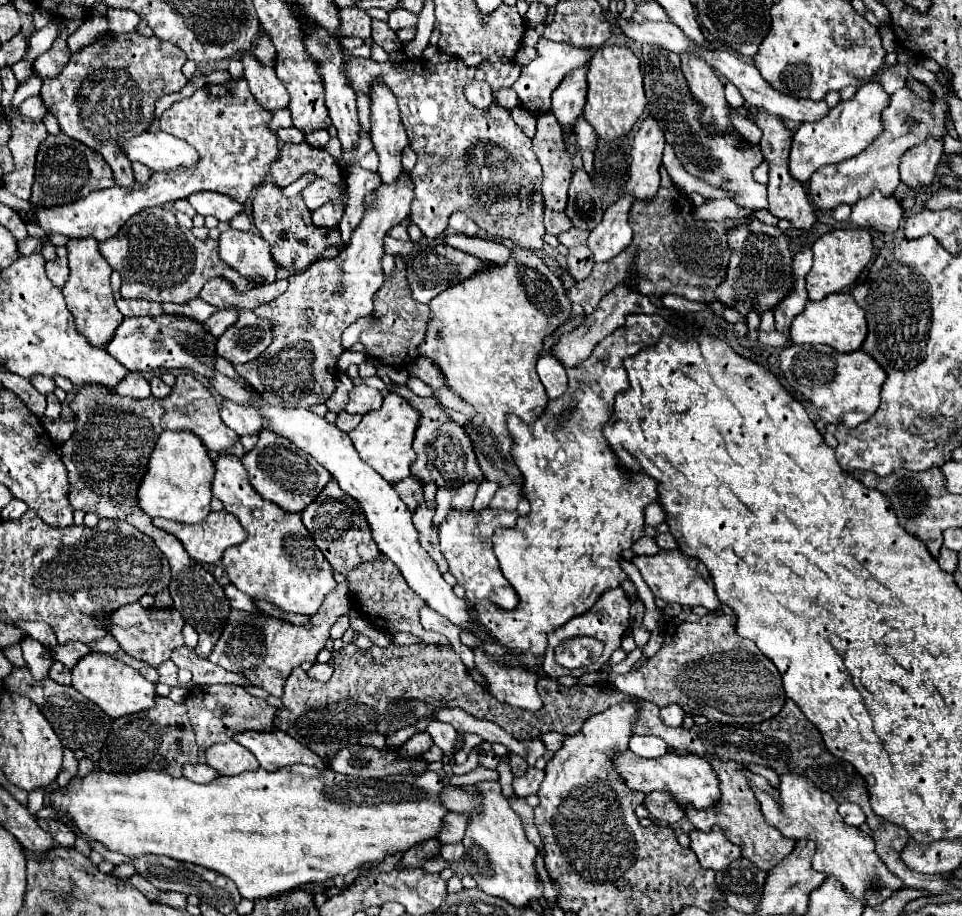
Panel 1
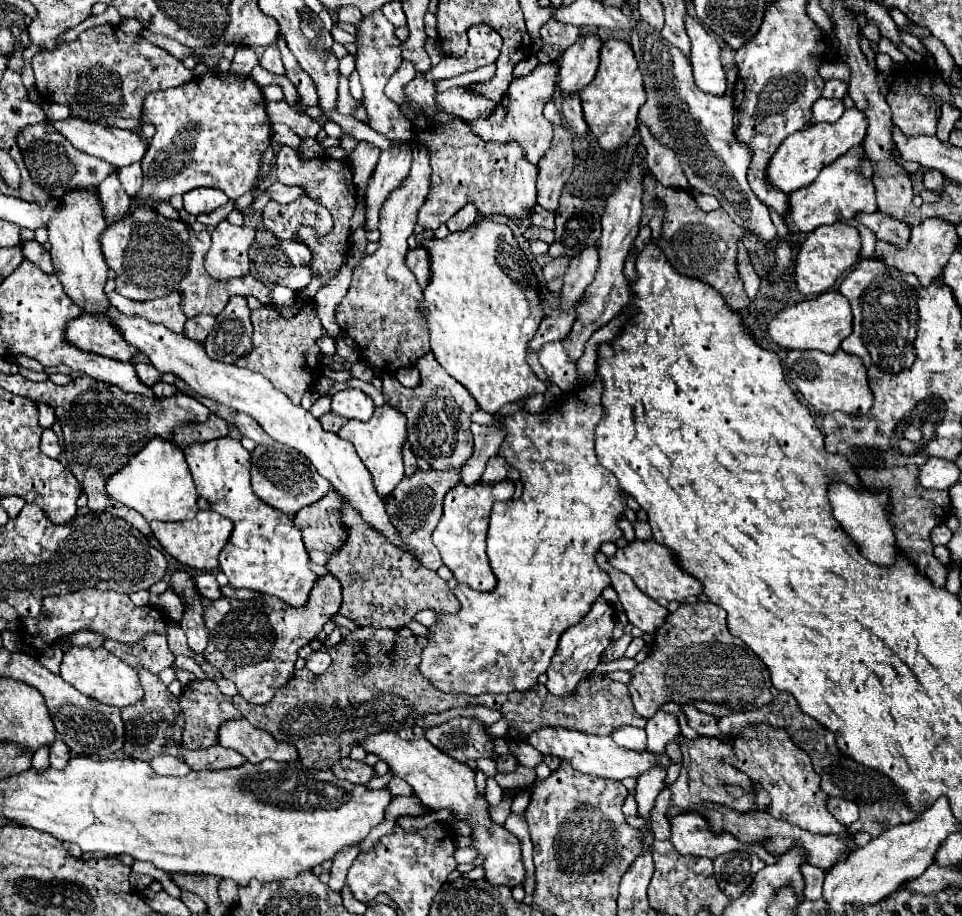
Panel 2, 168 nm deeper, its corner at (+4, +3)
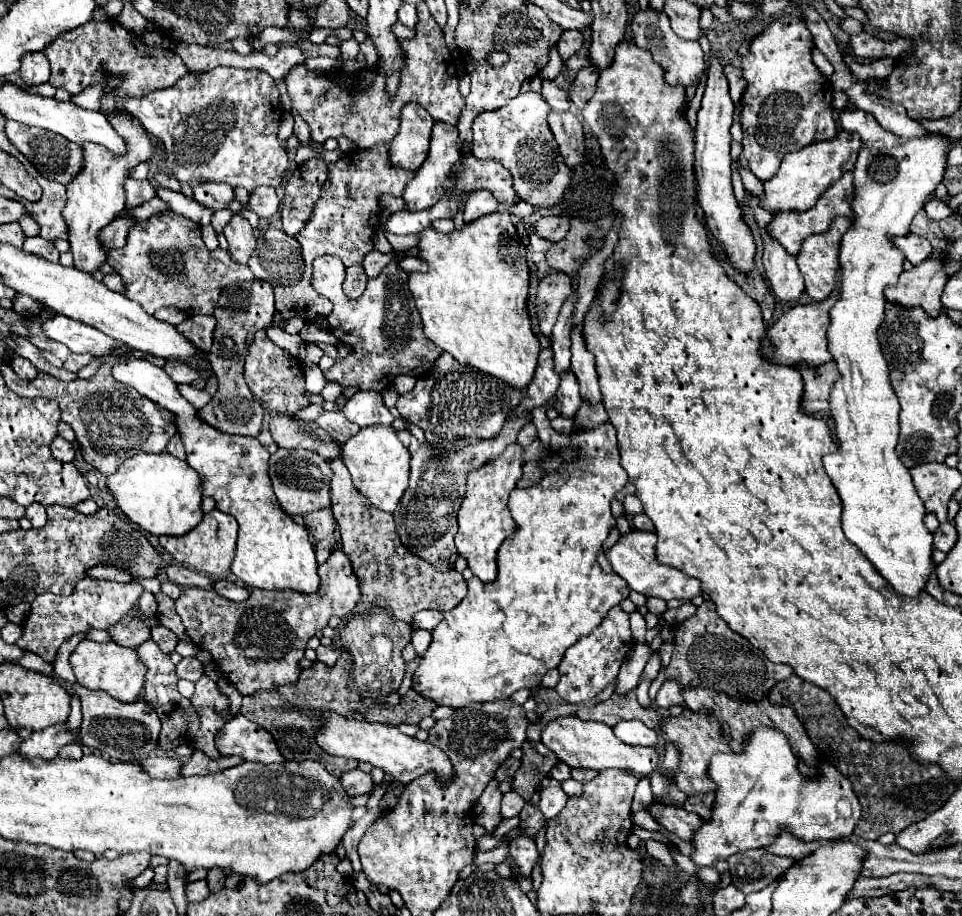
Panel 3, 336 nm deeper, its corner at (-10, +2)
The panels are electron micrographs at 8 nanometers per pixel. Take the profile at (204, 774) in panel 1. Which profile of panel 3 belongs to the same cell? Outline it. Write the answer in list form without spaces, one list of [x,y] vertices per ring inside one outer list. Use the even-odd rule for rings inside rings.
[[[152,755],[148,757],[146,761],[142,761],[142,767],[156,779],[176,779],[180,775],[180,769],[182,769],[182,761],[176,759],[176,757],[158,757],[158,755]]]

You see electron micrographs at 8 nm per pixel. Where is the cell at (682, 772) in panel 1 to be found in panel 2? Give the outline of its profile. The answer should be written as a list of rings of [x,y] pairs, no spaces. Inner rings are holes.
[[[540,728],[532,734],[528,734],[526,742],[530,746],[534,746],[536,750],[540,750],[540,754],[550,754],[550,756],[558,756],[560,760],[568,760],[574,766],[574,770],[578,770],[578,772],[594,774],[594,776],[608,778],[608,780],[624,780],[628,776],[638,778],[652,766],[664,766],[664,768],[670,766],[668,756],[626,750],[626,748],[618,746],[610,736],[590,736],[590,734],[574,730],[574,728]]]

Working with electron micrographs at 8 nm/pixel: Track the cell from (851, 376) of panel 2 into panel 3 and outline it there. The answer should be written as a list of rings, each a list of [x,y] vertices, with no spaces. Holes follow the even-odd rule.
[[[828,361],[824,365],[806,365],[800,363],[798,371],[804,377],[804,397],[802,397],[802,407],[808,413],[818,413],[824,411],[828,413],[830,409],[830,391],[840,377],[836,363]]]

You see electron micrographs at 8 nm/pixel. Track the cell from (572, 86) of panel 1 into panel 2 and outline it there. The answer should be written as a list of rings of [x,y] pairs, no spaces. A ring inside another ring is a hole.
[[[582,34],[560,58],[560,92],[580,92],[594,80],[600,62],[602,38],[598,34]]]

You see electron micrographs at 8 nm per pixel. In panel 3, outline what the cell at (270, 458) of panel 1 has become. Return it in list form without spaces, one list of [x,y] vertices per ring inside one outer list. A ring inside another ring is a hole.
[[[278,449],[270,457],[270,479],[280,507],[288,515],[306,515],[316,509],[330,507],[330,479],[332,467],[328,459],[310,449]]]

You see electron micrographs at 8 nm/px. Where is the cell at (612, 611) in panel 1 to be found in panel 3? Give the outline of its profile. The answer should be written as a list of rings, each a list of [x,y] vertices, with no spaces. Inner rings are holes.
[[[618,605],[608,611],[602,623],[586,637],[576,641],[566,653],[558,667],[560,681],[556,685],[556,693],[568,703],[584,703],[594,699],[612,679],[618,677],[620,665],[632,653],[632,633],[628,623],[628,613],[624,613]]]

